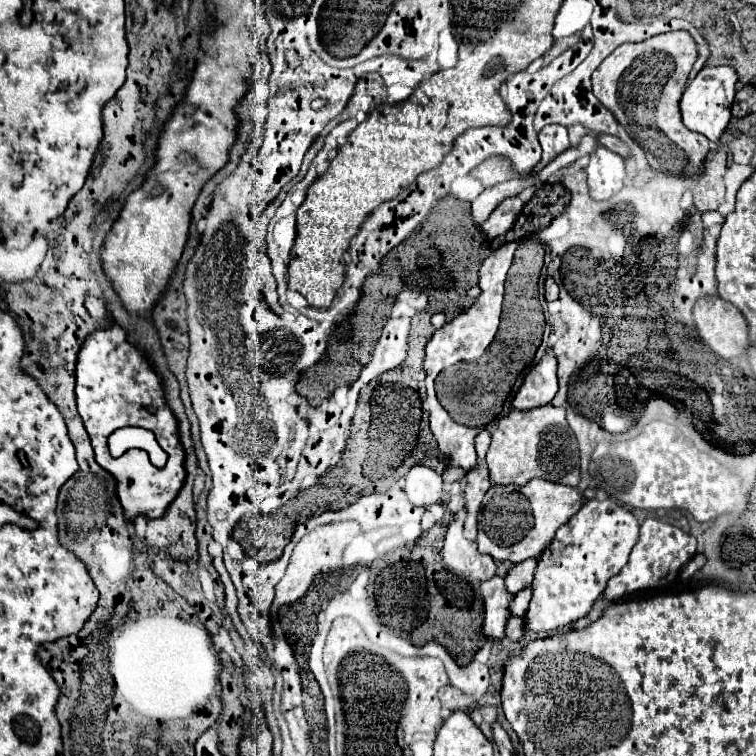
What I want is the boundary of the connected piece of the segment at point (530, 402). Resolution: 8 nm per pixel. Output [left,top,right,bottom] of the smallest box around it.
[513,353,557,409]

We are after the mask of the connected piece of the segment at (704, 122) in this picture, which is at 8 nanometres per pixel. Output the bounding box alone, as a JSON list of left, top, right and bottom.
[679,65,737,143]

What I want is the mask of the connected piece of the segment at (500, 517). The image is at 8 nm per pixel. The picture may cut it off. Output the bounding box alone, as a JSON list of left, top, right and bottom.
[477,479,585,565]

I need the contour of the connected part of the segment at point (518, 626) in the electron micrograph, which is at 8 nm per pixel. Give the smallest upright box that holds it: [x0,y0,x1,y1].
[505,617,523,641]

